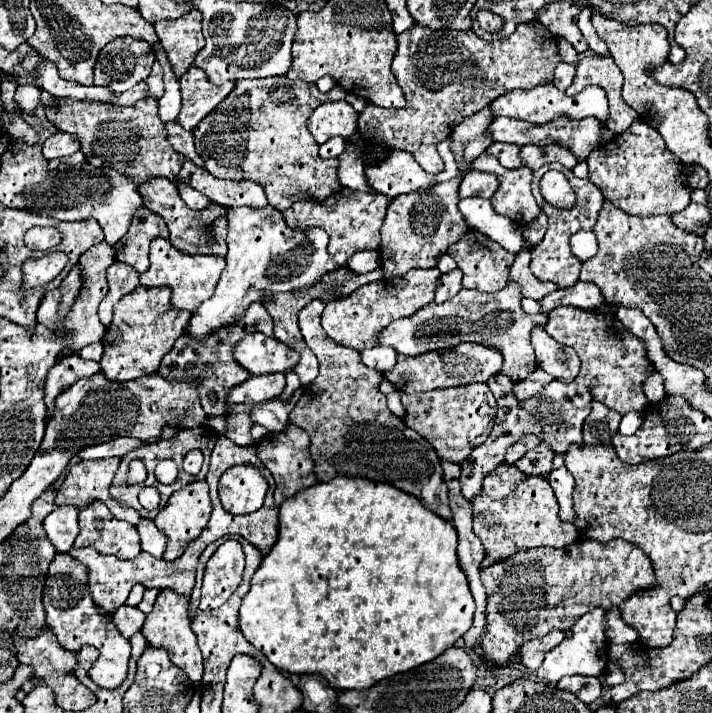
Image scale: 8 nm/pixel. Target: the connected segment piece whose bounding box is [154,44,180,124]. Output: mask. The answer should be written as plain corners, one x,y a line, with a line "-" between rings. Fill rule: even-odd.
156,44
154,48
156,48
156,58
162,62
162,68
164,68
164,84
166,84
166,92
160,98
160,120
168,124
168,122
176,122
178,112
180,112
180,84
172,76
170,64
166,62
166,54
160,48
160,44

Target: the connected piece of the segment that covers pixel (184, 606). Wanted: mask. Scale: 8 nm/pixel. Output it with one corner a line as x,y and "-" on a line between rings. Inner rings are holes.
162,590
156,598
154,610
146,616
146,622
142,626
142,634
150,646
168,650
172,664
182,668
188,674
188,678
198,686
202,680
202,654
198,648
196,636
190,630
188,604
190,604
190,600
182,598
182,594
174,594
174,590

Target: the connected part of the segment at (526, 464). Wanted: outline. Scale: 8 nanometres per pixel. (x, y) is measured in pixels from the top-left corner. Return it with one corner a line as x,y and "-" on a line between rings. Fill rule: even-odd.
540,442
538,450
532,450
530,454
526,454
516,462
516,468
526,476
546,478
552,470
552,458
554,458
554,452
544,442

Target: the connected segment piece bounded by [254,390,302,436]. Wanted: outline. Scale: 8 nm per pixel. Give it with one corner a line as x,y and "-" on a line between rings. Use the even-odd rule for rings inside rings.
296,390
292,402
282,402
280,398
274,398
270,402
262,402
262,404
254,404
254,422
266,426
266,430
274,436
274,434
282,434
286,432
288,426
288,414
294,408
292,404
300,398
302,390

